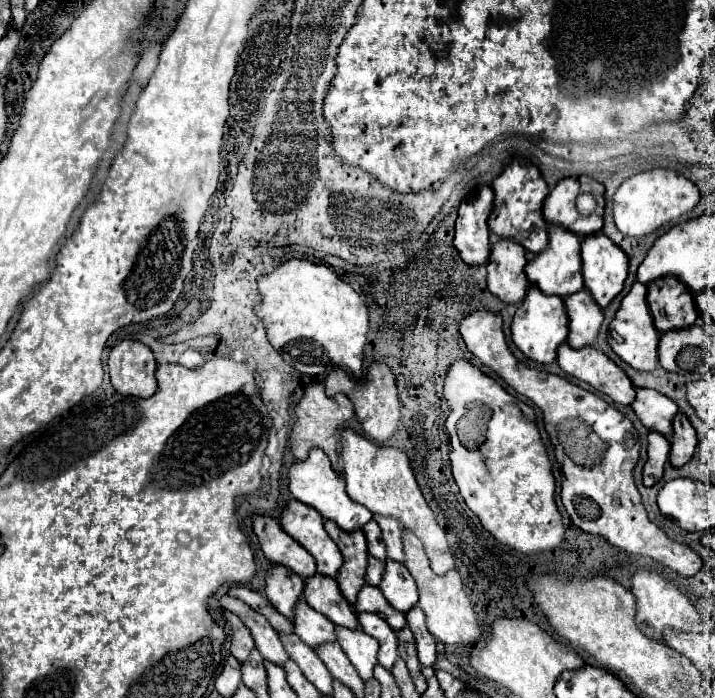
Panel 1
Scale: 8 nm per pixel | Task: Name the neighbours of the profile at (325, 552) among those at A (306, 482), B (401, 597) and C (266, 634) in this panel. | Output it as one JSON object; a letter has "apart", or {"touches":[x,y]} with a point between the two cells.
{"A":{"touches":[310,506]},"B":"apart","C":"apart"}

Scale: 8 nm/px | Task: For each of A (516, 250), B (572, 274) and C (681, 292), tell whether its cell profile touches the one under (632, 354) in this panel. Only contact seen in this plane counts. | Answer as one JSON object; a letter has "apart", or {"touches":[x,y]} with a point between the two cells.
{"A":"apart","B":"apart","C":{"touches":[650,312]}}

